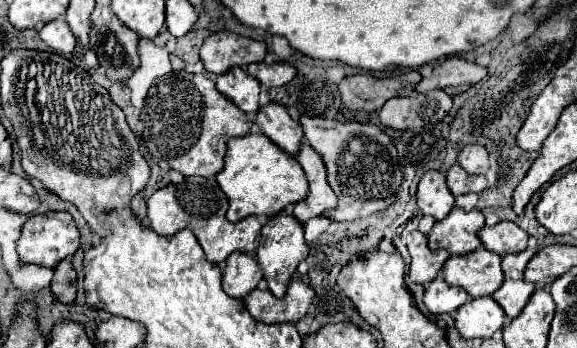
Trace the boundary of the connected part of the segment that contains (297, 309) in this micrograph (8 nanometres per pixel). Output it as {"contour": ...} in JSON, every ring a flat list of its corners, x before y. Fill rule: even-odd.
{"contour":[[290,280,288,292,284,298,276,298,270,290,256,288,242,300,244,300,248,312,252,314,252,318,256,318,260,322,296,324,300,318,306,316,310,304,314,300,314,290,310,290,310,286,300,280]]}

